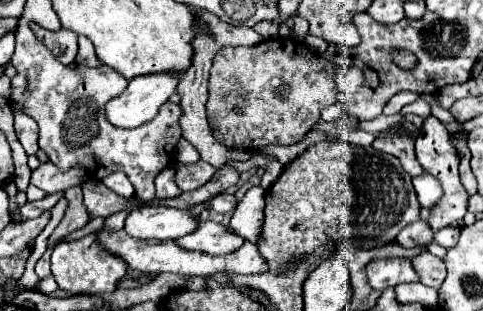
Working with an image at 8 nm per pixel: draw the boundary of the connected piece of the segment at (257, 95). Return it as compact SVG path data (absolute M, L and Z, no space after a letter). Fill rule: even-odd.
M274 37L268 41L260 41L252 47L222 47L212 61L210 69L210 95L206 103L208 123L212 127L214 137L226 147L266 147L266 145L290 145L298 143L320 119L320 109L326 105L336 103L336 83L334 73L338 65L326 61L322 55L316 57L304 43L296 39ZM280 89L286 89L282 95ZM234 107L240 107L242 113L238 115Z

